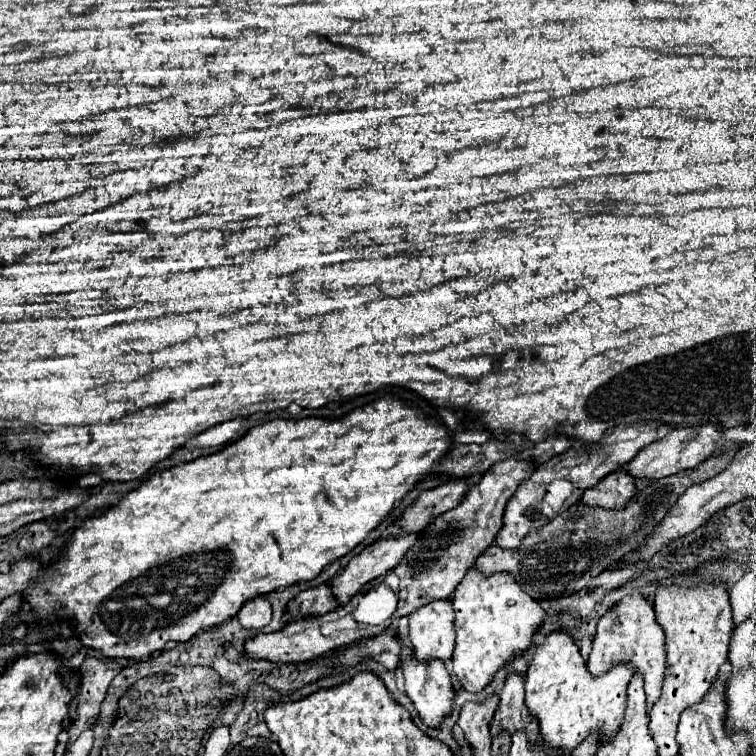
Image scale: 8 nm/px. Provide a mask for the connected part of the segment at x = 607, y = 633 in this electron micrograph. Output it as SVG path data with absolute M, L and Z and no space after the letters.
M641 594L625 596L609 614L599 620L593 650L587 658L587 670L591 670L591 674L605 674L611 666L623 662L631 664L631 670L635 670L635 674L643 674L649 714L651 706L659 700L665 678L665 636L663 628L655 620L651 604Z

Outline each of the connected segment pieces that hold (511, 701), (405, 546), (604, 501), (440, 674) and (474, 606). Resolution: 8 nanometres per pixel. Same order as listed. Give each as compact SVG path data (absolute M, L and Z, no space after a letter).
M509 674L501 690L499 708L491 722L491 734L497 736L501 734L499 730L509 734L525 730L531 744L539 742L539 724L525 706L525 678L521 674Z
M417 534L385 538L381 542L363 548L361 554L351 558L343 574L331 580L333 598L339 602L339 606L345 606L351 600L351 596L355 596L361 590L361 586L395 568L399 560L405 556L405 552L409 550L409 546L413 546L415 538Z
M617 470L609 476L605 476L595 488L585 490L583 504L587 506L599 506L599 508L623 508L627 502L635 496L635 480L625 474L623 470Z
M439 660L403 662L407 696L415 704L419 718L429 728L439 728L453 712L453 682L445 664Z
M471 568L453 594L457 646L453 654L453 678L459 688L473 694L481 692L493 676L507 666L519 652L525 654L533 646L533 634L541 628L547 614L529 598L511 574L483 576Z

